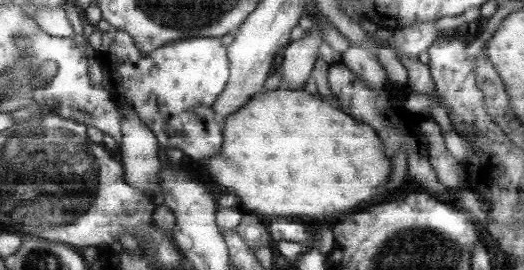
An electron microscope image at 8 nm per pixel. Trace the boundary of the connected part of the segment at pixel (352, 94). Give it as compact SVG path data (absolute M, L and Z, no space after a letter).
M344 62L332 63L328 69L329 90L337 98L344 112L349 113L372 128L377 129L378 136L382 139L382 144L386 148L386 154L394 158L394 154L403 148L408 152L408 178L410 181L419 182L422 188L428 190L428 194L440 194L446 196L447 188L437 177L436 169L433 167L431 155L431 145L424 138L421 113L412 113L406 110L406 100L408 100L409 88L407 84L396 83L395 81L386 82L386 86L374 88L369 85L362 77L359 77L353 70L350 70Z

